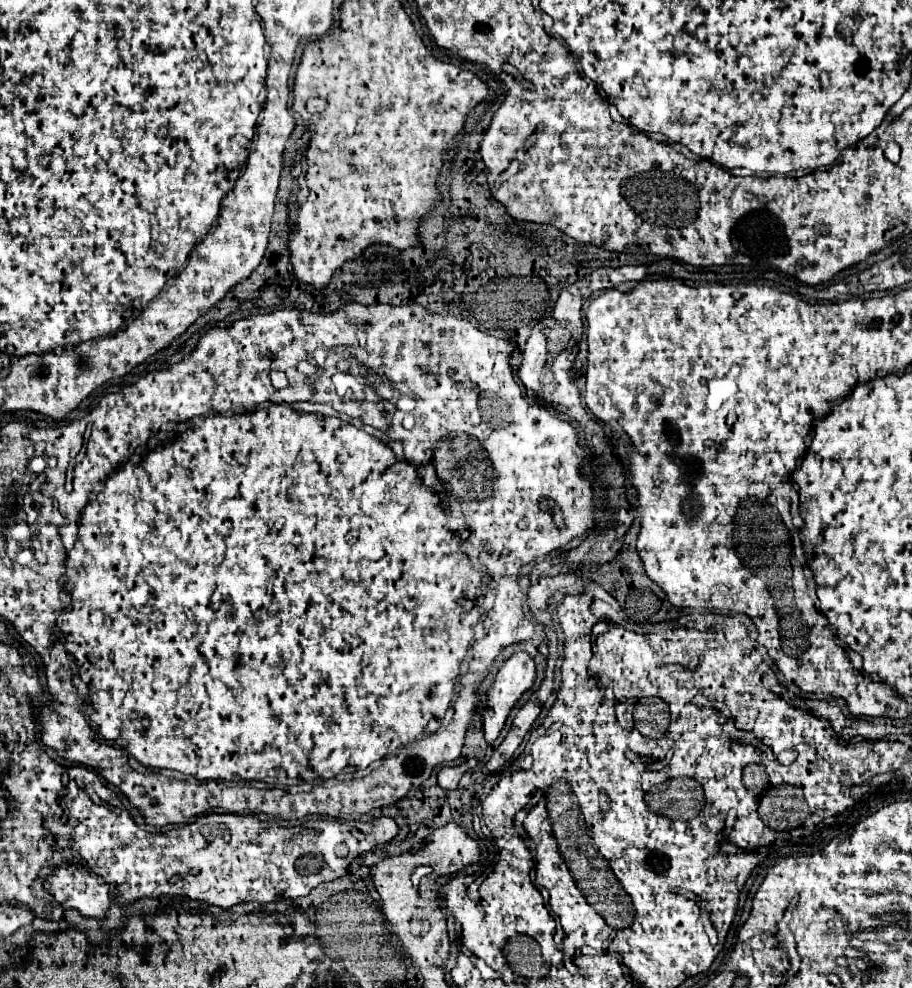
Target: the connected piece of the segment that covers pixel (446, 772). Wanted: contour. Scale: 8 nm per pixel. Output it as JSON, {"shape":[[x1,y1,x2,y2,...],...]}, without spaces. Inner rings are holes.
{"shape":[[470,758,466,762,462,762,460,766,446,766,446,768,442,768,438,772,438,784,440,784,440,788,444,788,444,790,456,790,462,774,468,772,468,770,472,770,476,764,478,762,474,758]]}

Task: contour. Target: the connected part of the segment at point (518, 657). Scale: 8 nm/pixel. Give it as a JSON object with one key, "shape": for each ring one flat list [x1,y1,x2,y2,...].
{"shape":[[526,652,514,654,496,674,494,688,488,692,488,708,484,710,486,740,494,742,516,702,536,680,536,664]]}

